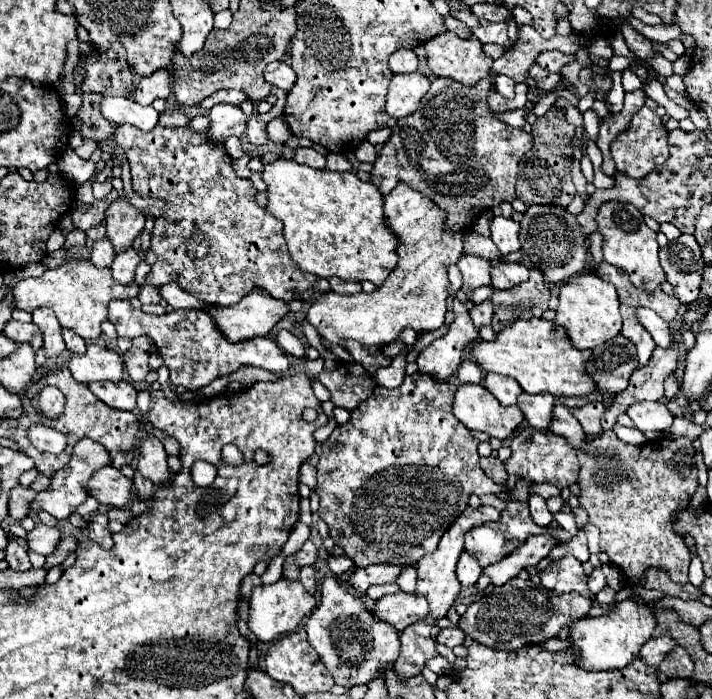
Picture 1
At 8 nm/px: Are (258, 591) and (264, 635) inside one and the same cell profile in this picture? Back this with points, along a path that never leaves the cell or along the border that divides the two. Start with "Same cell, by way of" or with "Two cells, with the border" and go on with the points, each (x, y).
Same cell, by way of (261, 613)

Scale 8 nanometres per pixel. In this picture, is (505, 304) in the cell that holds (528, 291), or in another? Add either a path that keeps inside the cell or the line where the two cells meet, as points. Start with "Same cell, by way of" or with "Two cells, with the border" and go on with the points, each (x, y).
Same cell, by way of (516, 299)

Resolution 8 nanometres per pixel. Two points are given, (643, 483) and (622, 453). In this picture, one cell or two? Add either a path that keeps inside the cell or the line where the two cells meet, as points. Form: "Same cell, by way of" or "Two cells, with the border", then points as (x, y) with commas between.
Same cell, by way of (644, 482)

